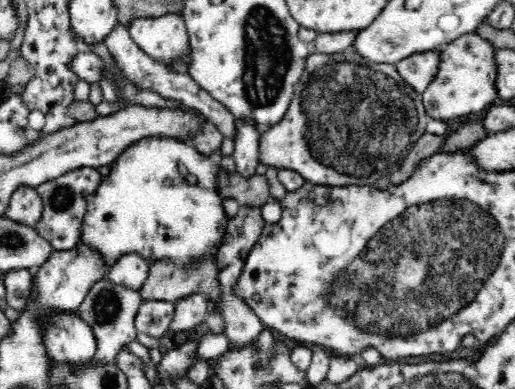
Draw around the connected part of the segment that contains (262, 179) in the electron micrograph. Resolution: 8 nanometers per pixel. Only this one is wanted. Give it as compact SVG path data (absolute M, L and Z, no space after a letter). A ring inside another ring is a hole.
M221 169L218 175L218 191L223 198L232 197L240 206L261 208L272 197L270 183L266 174L255 174L245 177L239 172L225 174Z

